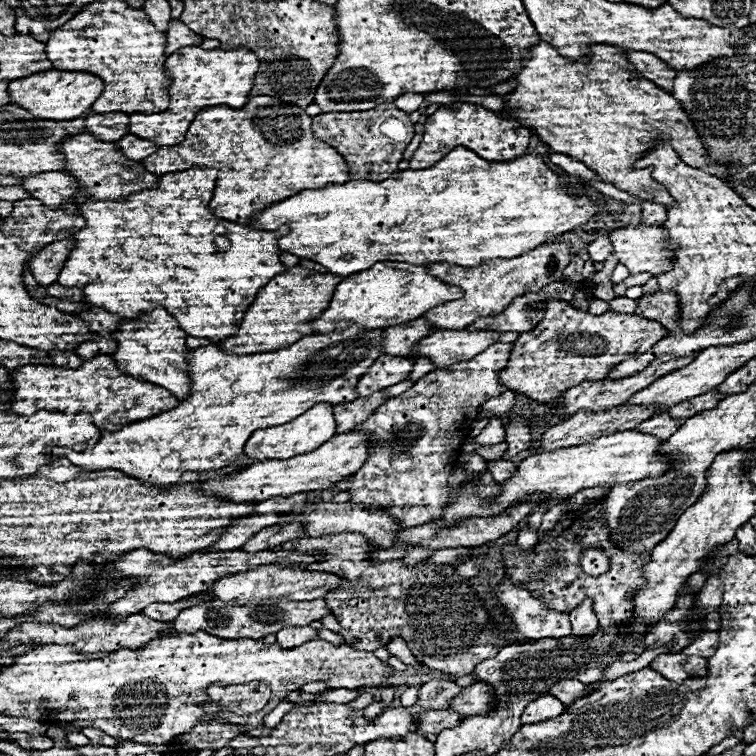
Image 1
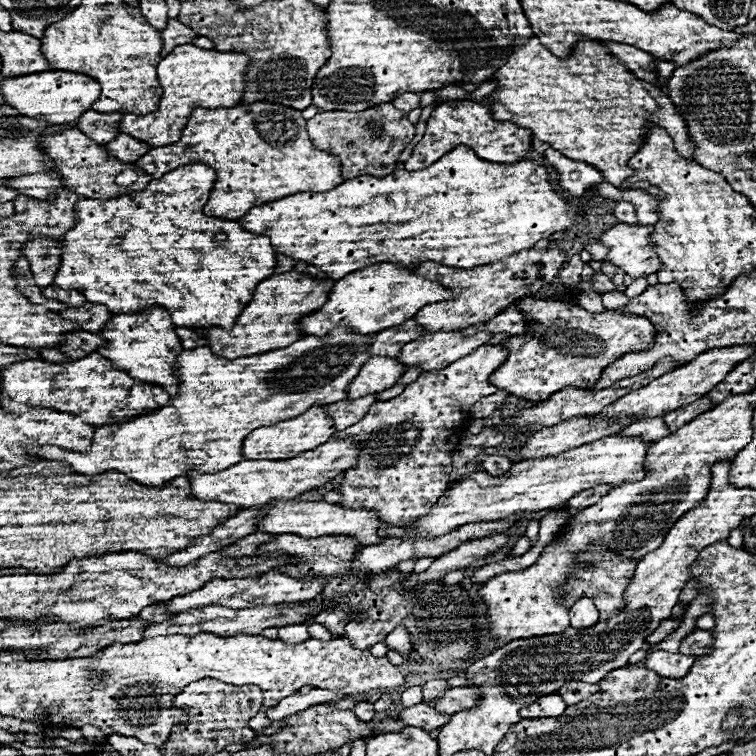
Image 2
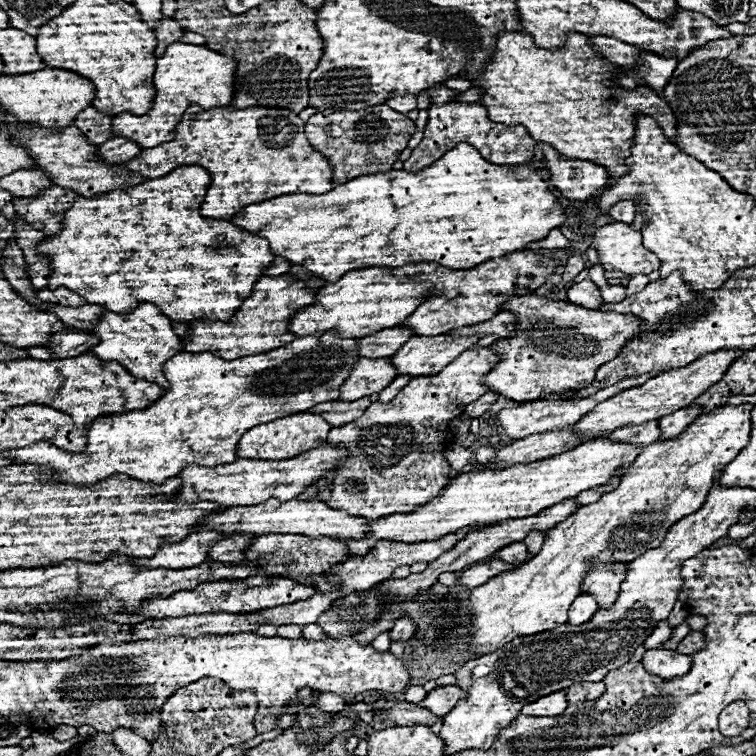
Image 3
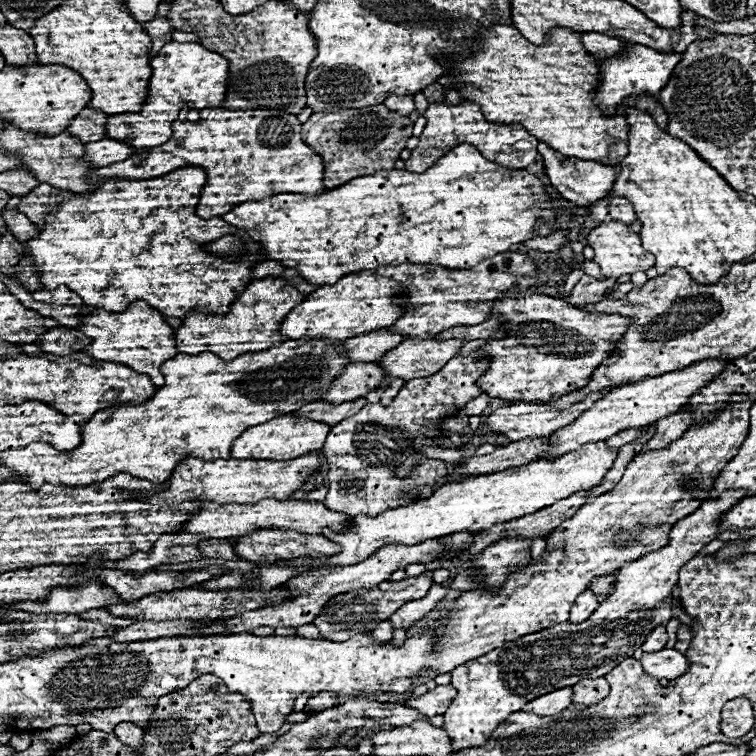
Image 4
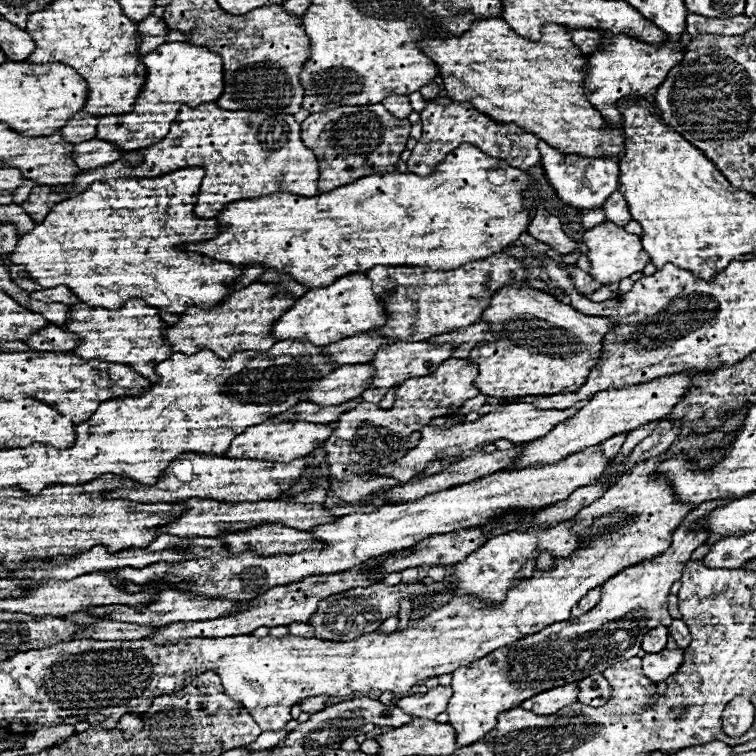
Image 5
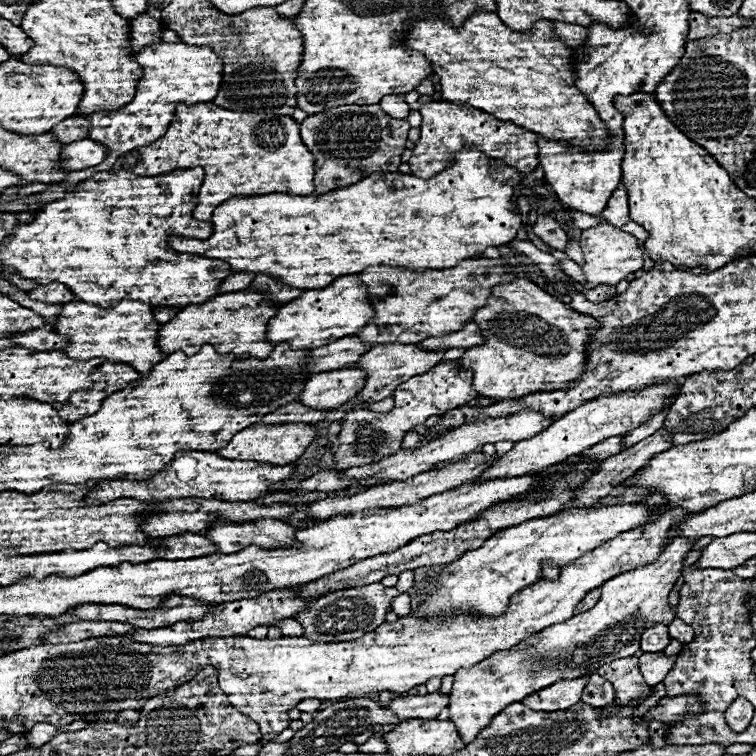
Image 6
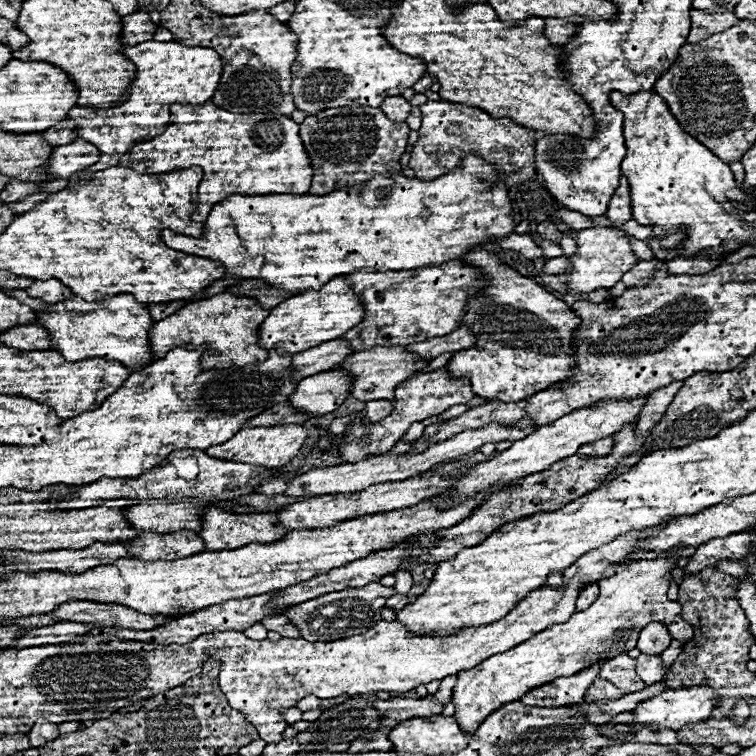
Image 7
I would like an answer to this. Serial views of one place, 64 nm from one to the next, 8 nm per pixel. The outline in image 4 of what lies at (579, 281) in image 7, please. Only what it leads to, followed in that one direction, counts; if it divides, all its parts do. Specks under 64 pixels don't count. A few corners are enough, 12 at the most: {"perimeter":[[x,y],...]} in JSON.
{"perimeter":[[620,222],[590,232],[594,262],[606,278],[656,264],[640,236]]}

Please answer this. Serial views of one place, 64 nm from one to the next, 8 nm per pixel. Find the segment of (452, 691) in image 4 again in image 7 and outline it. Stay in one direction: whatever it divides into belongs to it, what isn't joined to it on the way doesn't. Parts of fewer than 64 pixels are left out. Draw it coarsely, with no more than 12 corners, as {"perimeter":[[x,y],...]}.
{"perimeter":[[432,698],[374,700],[372,706],[392,720],[440,714]]}

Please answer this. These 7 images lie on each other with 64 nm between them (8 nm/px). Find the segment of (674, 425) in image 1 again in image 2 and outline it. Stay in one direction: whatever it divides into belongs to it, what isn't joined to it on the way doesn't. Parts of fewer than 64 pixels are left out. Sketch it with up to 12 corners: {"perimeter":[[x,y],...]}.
{"perimeter":[[644,418],[620,432],[656,442],[670,434],[664,418]]}

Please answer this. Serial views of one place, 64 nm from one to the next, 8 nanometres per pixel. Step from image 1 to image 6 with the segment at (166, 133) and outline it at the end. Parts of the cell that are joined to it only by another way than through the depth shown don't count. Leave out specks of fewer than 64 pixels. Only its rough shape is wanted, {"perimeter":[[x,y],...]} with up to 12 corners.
{"perimeter":[[160,42],[134,54],[144,68],[122,110],[84,114],[108,148],[69,187],[156,142],[178,104],[212,102],[222,60],[206,46]]}

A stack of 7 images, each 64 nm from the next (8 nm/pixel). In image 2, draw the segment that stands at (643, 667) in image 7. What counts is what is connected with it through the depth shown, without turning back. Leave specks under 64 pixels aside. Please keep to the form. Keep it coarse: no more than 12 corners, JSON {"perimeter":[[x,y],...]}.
{"perimeter":[[654,652],[646,668],[664,678],[684,678],[694,656]]}

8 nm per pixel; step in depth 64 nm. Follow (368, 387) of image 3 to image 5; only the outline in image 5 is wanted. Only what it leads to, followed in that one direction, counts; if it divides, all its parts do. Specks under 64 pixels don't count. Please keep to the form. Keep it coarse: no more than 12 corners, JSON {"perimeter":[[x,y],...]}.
{"perimeter":[[346,364],[318,380],[310,402],[338,406],[372,384],[372,366]]}

